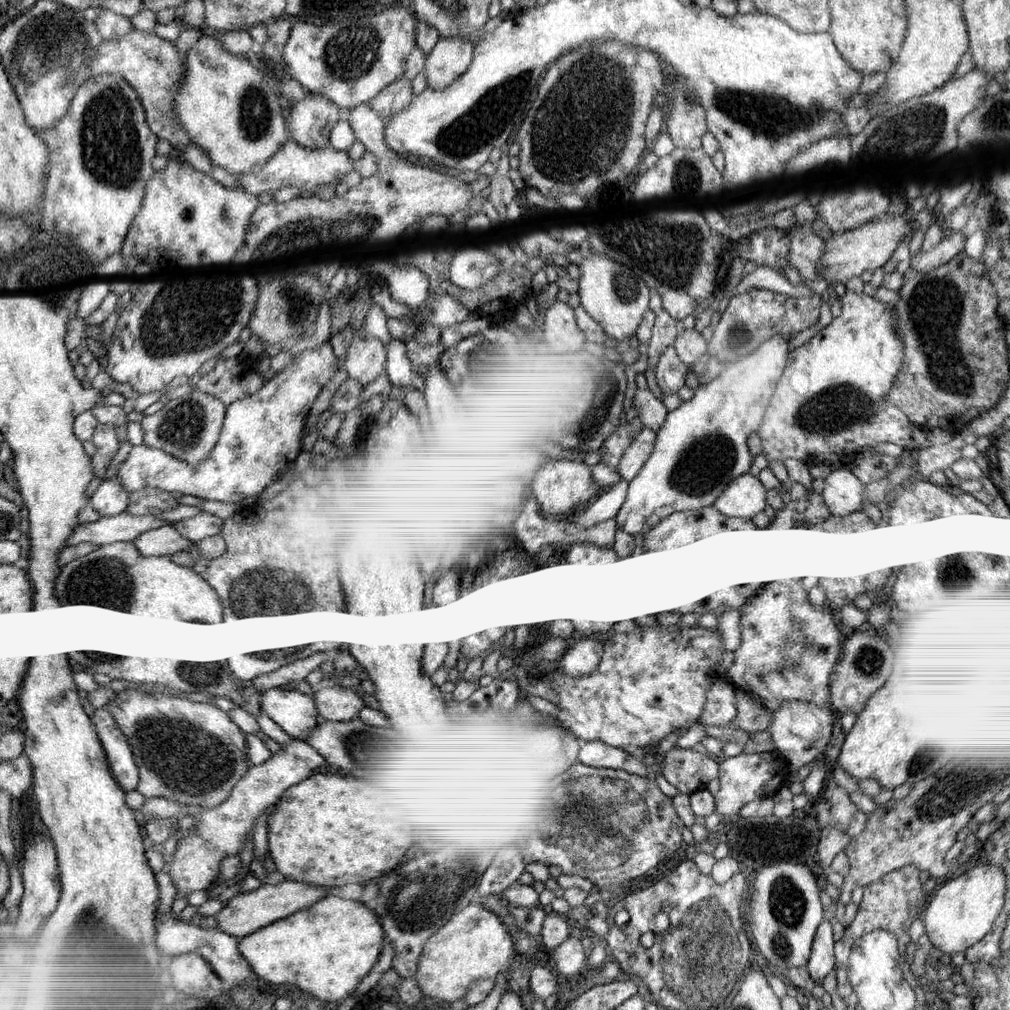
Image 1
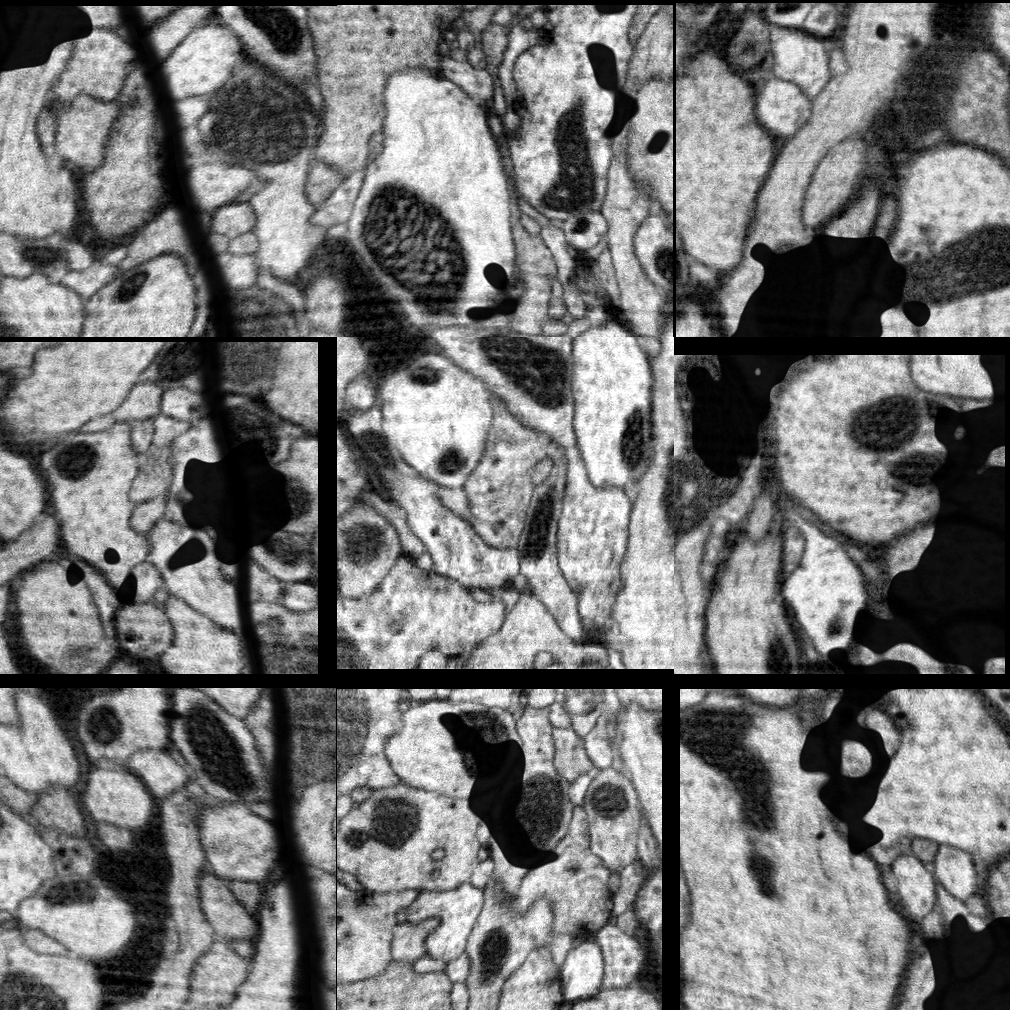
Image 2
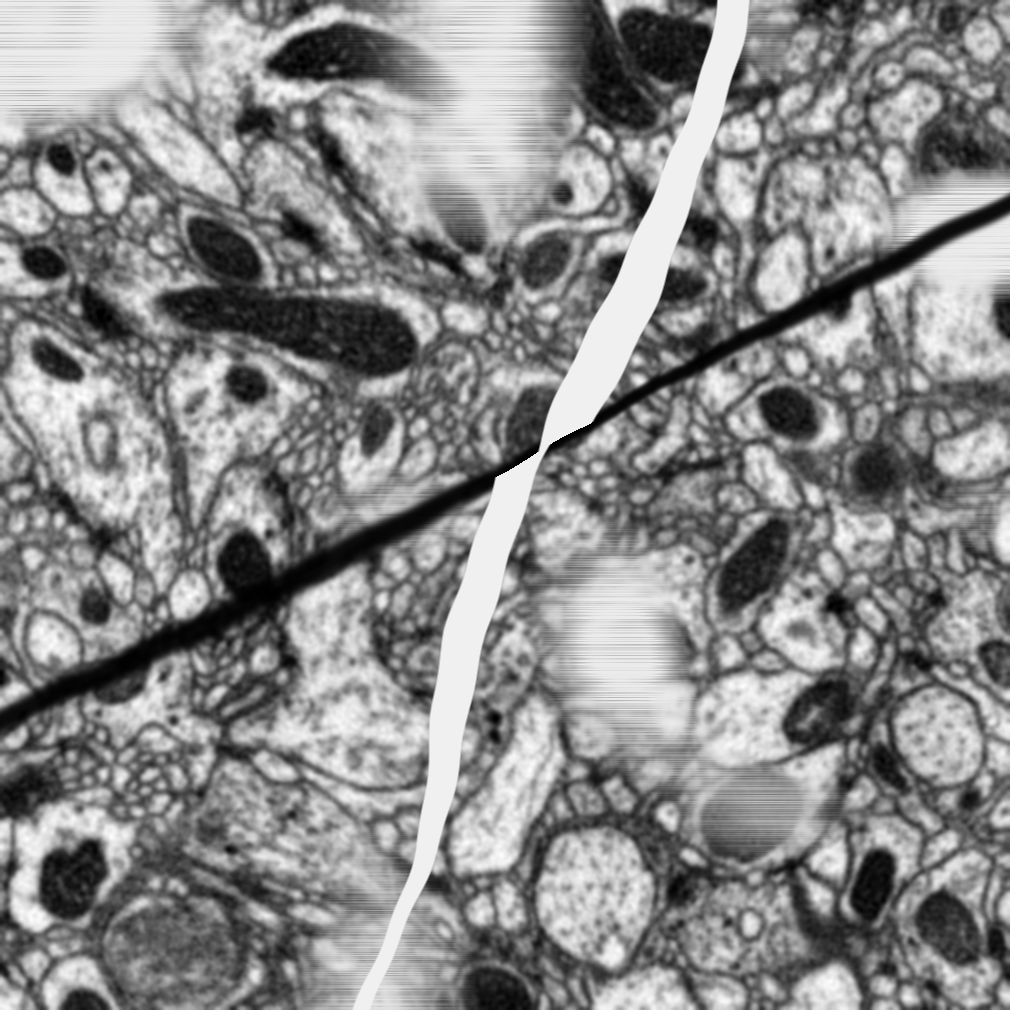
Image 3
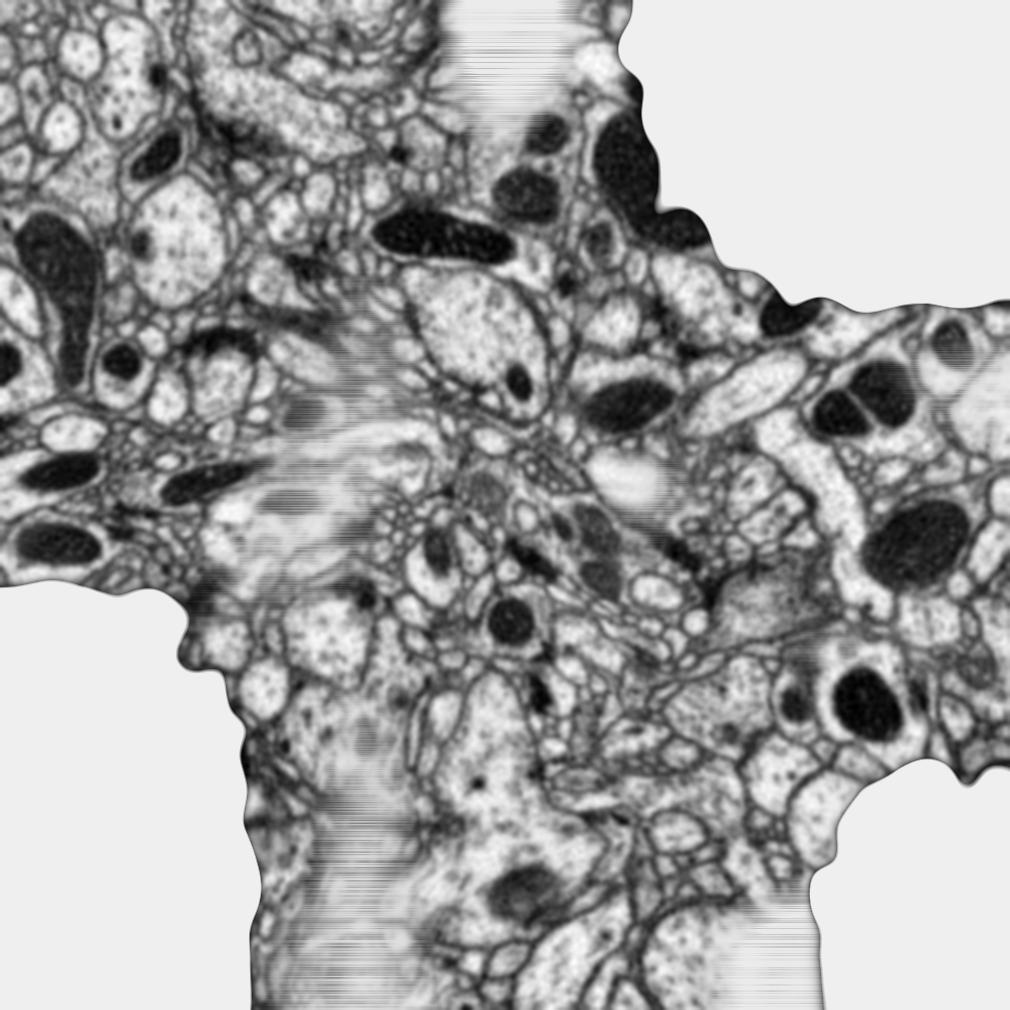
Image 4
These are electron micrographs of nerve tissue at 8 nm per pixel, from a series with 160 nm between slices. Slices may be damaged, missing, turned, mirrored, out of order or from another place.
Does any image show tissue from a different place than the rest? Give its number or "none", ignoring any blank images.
2

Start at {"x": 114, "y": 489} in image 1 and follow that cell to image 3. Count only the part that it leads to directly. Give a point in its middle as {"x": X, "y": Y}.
{"x": 864, "y": 654}

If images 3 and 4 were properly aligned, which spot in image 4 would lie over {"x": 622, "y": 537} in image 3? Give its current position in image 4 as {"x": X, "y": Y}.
{"x": 681, "y": 662}

